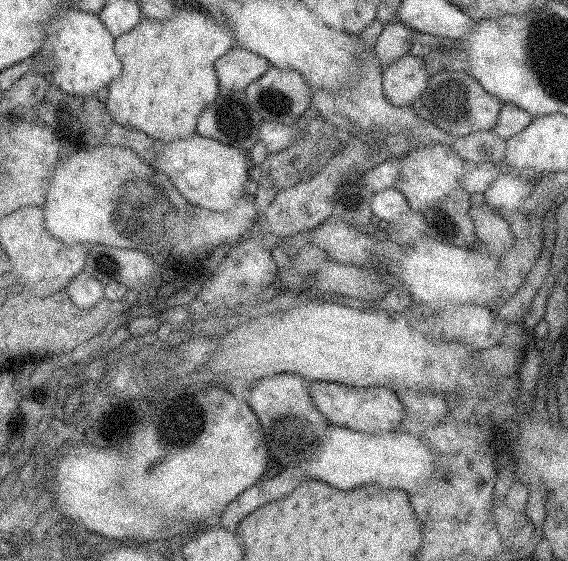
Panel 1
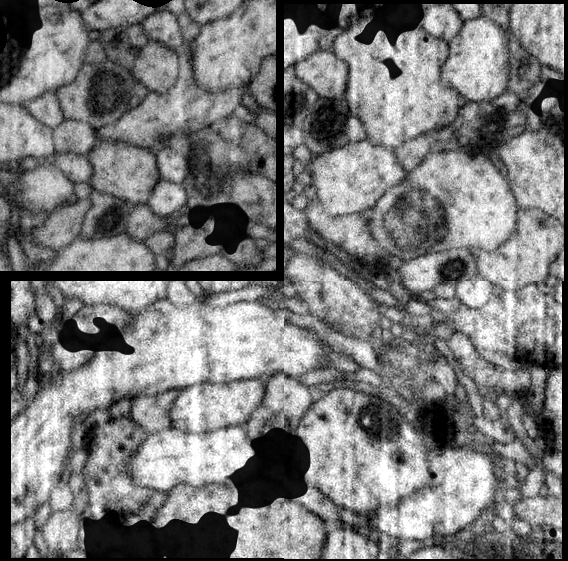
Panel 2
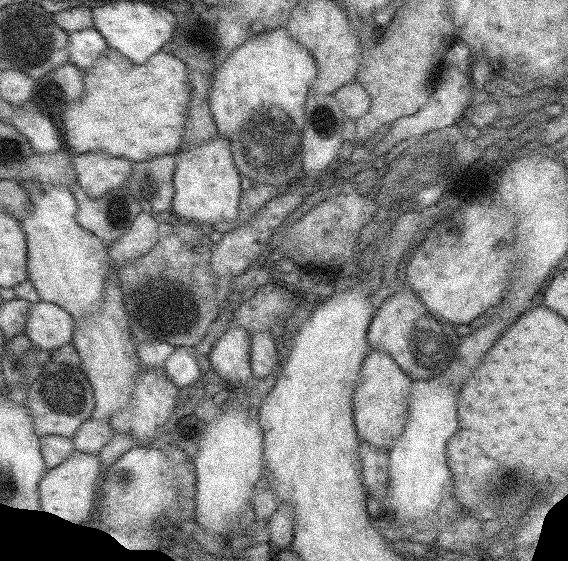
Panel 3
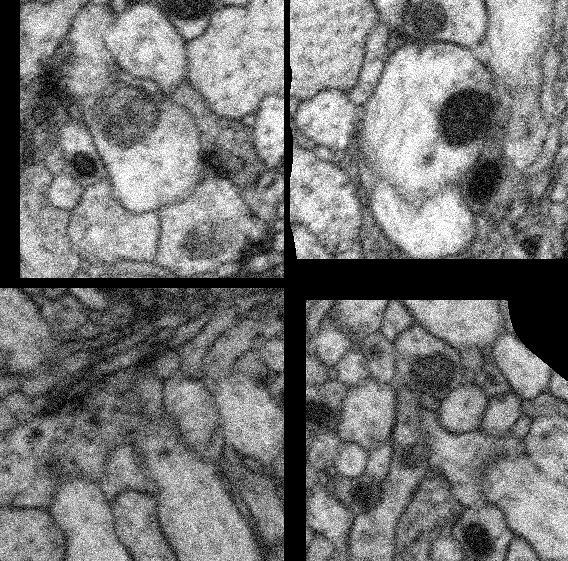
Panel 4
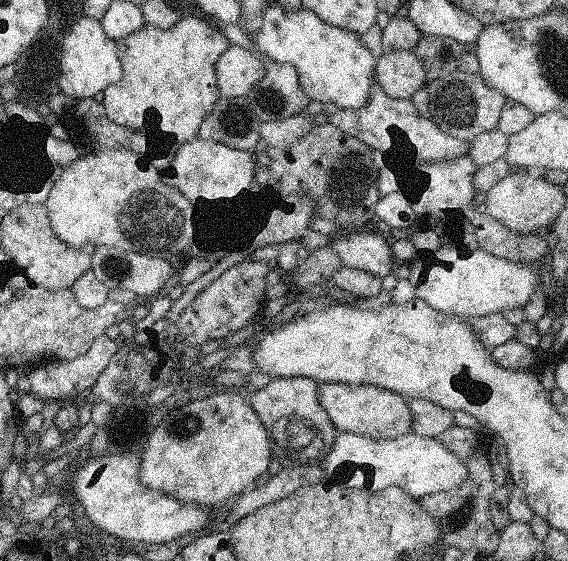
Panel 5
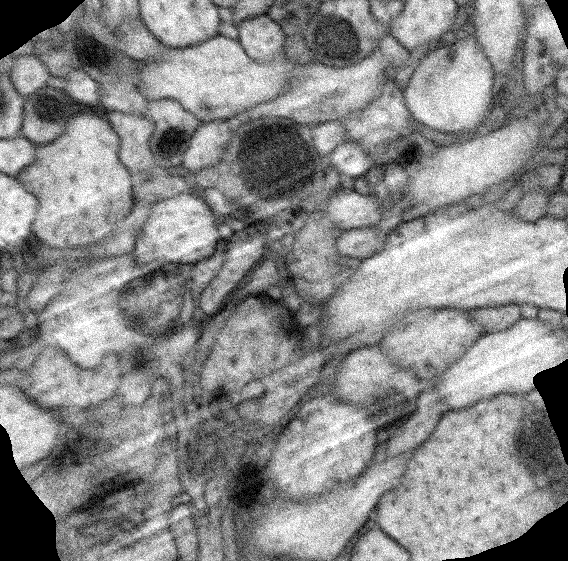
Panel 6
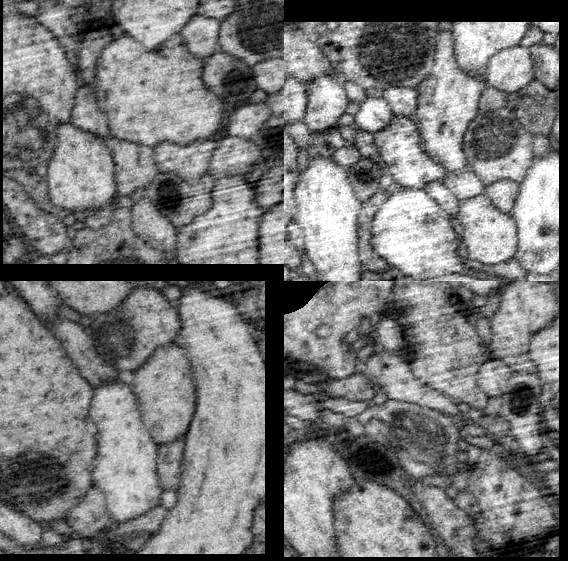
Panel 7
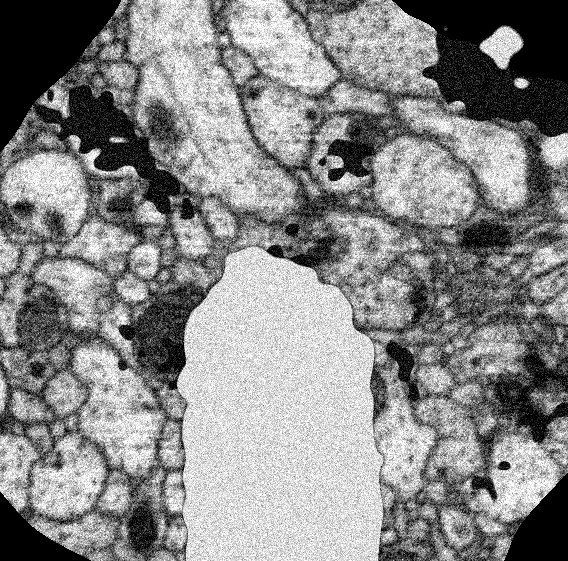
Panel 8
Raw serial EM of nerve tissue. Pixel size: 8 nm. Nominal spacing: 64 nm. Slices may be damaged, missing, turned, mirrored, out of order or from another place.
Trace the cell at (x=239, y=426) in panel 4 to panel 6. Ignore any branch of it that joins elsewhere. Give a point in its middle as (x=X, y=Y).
(x=462, y=171)

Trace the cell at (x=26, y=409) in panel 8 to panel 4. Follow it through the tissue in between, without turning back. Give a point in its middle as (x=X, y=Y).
(x=502, y=413)

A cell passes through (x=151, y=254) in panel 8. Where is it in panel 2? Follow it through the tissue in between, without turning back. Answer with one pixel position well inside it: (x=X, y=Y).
(x=166, y=197)

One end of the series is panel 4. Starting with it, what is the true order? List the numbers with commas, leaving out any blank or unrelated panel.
4, 1, 2, 5, 3, 7, 6, 8

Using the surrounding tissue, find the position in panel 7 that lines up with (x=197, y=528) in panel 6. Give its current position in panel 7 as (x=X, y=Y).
(x=346, y=404)

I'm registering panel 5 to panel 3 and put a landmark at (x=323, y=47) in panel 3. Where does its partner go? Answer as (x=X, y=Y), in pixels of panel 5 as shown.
(x=50, y=247)

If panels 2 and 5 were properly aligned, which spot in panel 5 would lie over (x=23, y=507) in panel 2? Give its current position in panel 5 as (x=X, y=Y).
(x=555, y=511)

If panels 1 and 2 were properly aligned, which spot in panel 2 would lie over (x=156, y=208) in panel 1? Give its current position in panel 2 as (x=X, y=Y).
(x=406, y=212)

